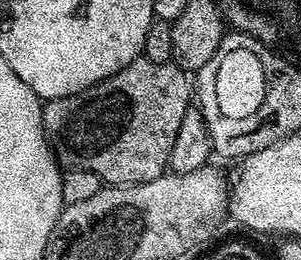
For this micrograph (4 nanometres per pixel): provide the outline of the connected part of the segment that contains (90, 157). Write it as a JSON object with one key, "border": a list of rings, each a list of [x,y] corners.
{"border":[[[139,56],[135,58],[133,62],[129,62],[122,70],[117,70],[112,76],[100,80],[96,85],[90,86],[87,90],[81,90],[75,94],[64,96],[63,98],[49,99],[42,107],[46,133],[59,151],[61,151],[60,149],[66,150],[68,157],[75,157],[73,162],[75,167],[87,168],[96,172],[96,174],[102,178],[103,183],[116,186],[135,186],[138,182],[151,182],[167,173],[170,165],[170,153],[176,144],[176,136],[180,132],[180,124],[184,124],[184,116],[192,108],[192,82],[191,79],[189,82],[186,78],[189,78],[187,71],[175,66],[173,61],[168,61],[164,64],[152,64],[145,56]]]}

